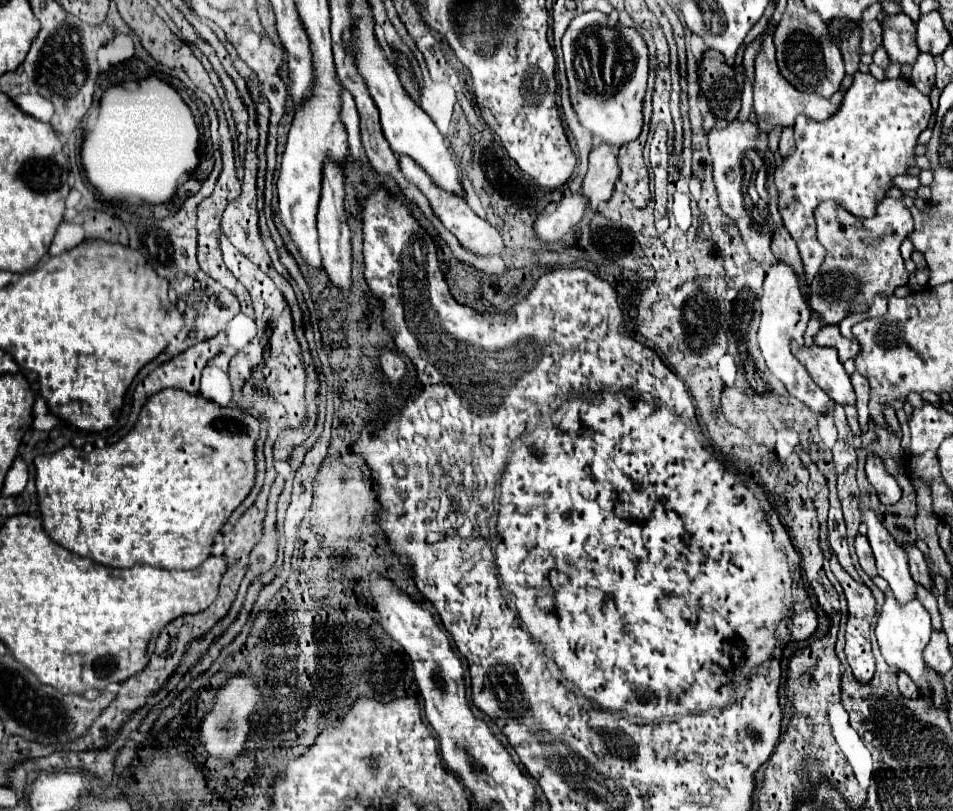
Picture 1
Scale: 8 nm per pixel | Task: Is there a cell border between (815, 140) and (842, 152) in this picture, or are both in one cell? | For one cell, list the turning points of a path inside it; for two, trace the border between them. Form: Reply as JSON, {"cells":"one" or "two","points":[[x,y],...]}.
{"cells":"one","points":[[827,144]]}

